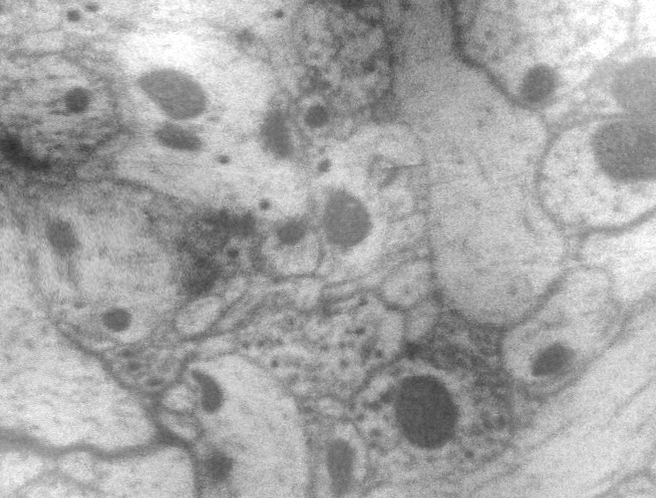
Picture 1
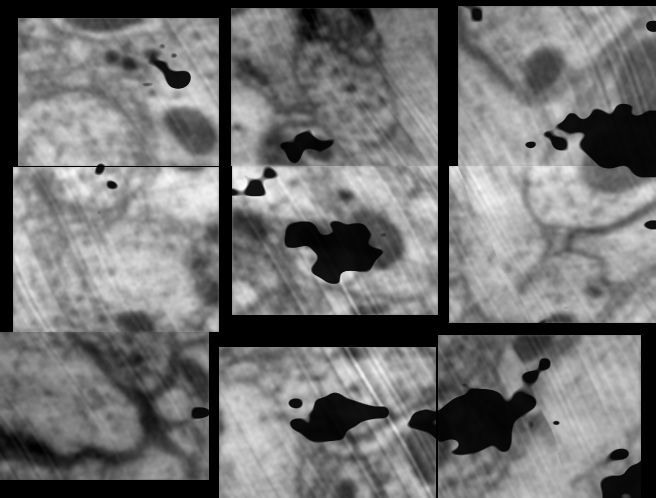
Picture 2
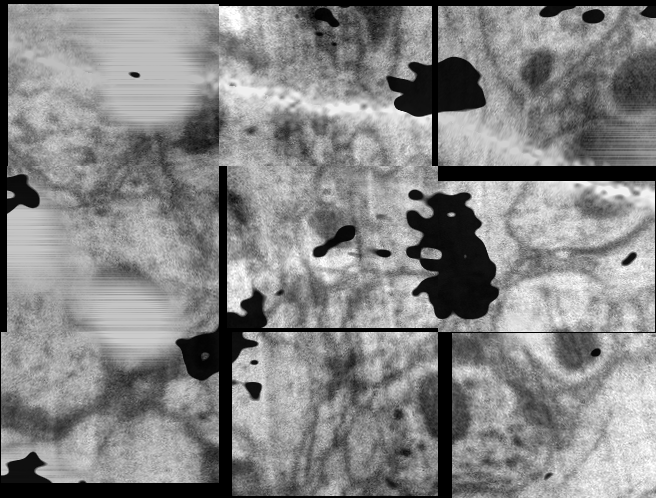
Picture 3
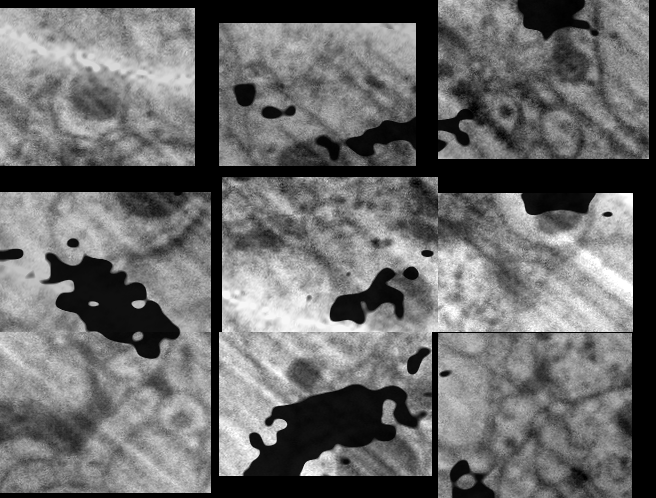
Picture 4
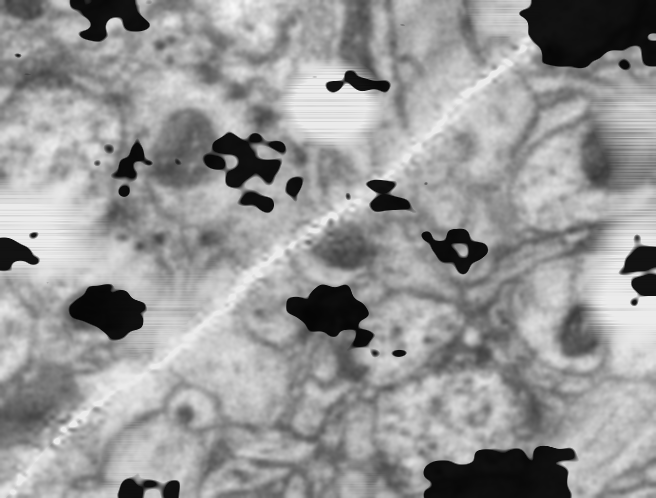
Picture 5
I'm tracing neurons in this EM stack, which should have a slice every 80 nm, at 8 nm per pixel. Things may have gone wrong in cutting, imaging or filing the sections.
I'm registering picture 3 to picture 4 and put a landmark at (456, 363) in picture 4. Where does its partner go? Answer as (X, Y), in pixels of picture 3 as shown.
(280, 355)

